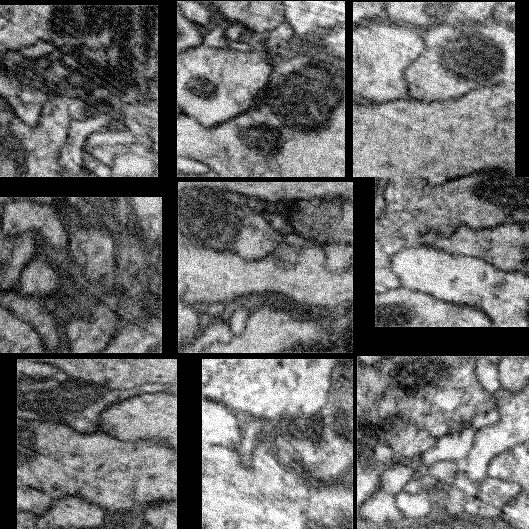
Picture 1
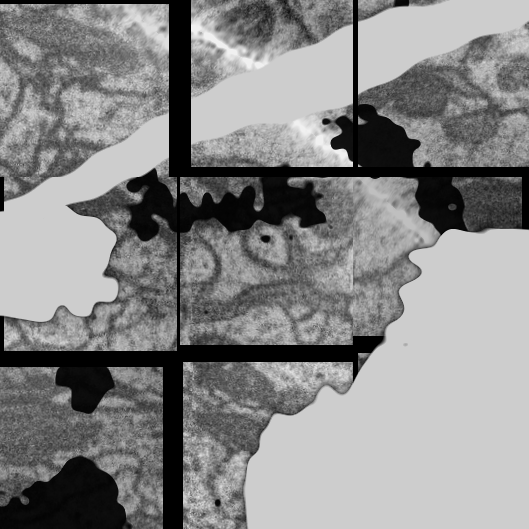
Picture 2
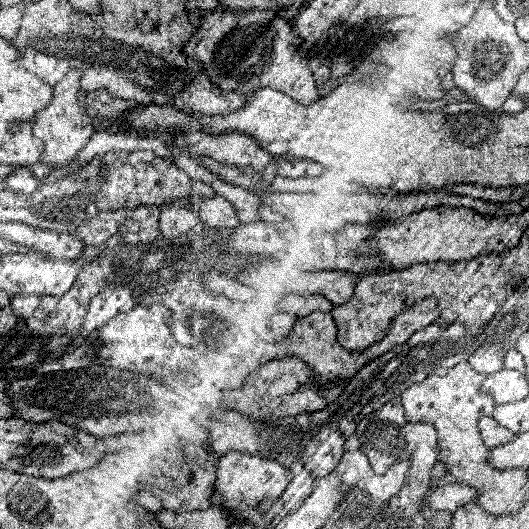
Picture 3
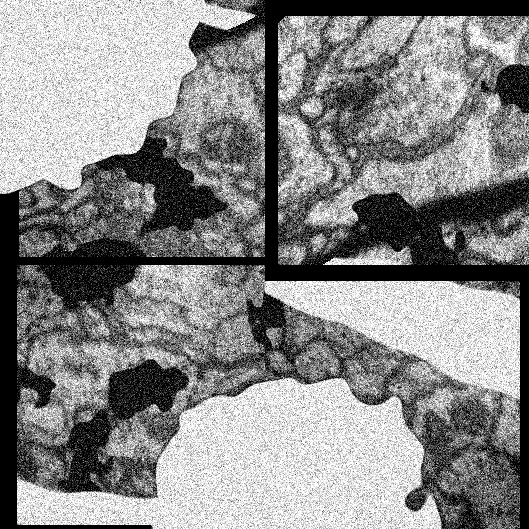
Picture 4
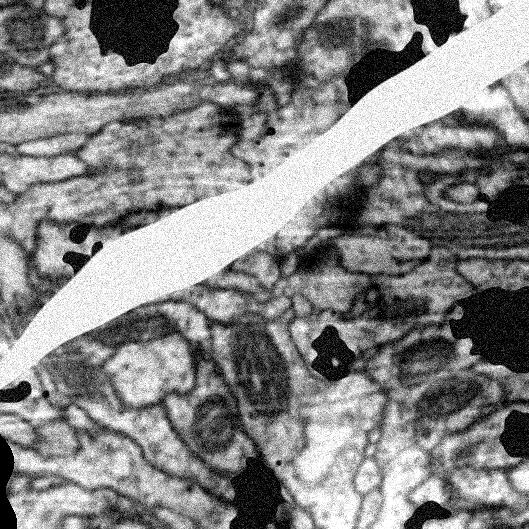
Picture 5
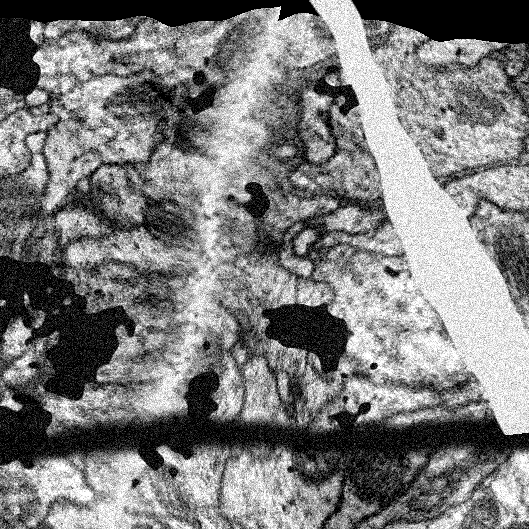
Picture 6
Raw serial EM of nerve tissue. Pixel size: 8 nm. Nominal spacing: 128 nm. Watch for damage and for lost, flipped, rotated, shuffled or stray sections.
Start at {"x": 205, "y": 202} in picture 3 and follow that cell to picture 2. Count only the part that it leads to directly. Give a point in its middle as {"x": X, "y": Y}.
{"x": 237, "y": 271}

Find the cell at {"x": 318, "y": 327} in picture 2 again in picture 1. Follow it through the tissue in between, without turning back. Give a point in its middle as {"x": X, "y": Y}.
{"x": 218, "y": 332}

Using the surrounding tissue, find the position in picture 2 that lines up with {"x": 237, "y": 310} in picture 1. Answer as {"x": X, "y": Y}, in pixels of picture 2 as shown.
{"x": 304, "y": 310}

